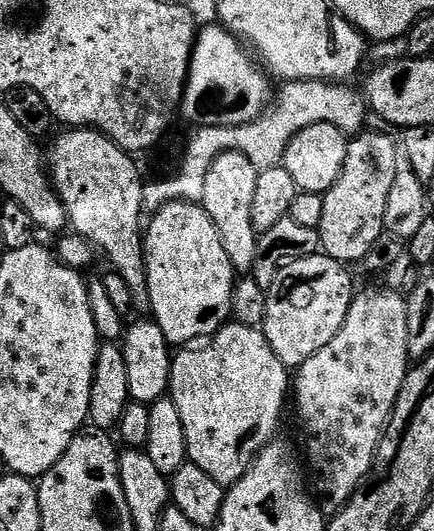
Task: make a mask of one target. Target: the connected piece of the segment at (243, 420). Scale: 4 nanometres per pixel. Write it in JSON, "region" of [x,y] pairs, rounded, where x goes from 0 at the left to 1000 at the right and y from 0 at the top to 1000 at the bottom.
{"region":[[[530,605],[452,655],[410,659],[417,661],[399,667],[389,742],[403,768],[412,768],[412,791],[422,791],[433,868],[468,881],[468,889],[477,889],[507,915],[525,919],[569,891],[594,855],[636,819],[629,815],[638,810],[657,748],[671,742],[668,699],[647,684],[643,670],[634,670],[624,648],[611,638],[608,620],[565,614],[555,606]]]}

